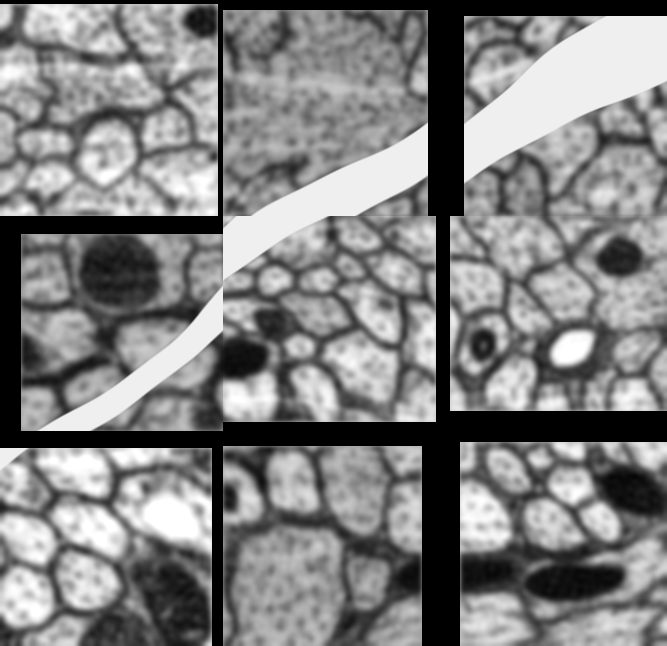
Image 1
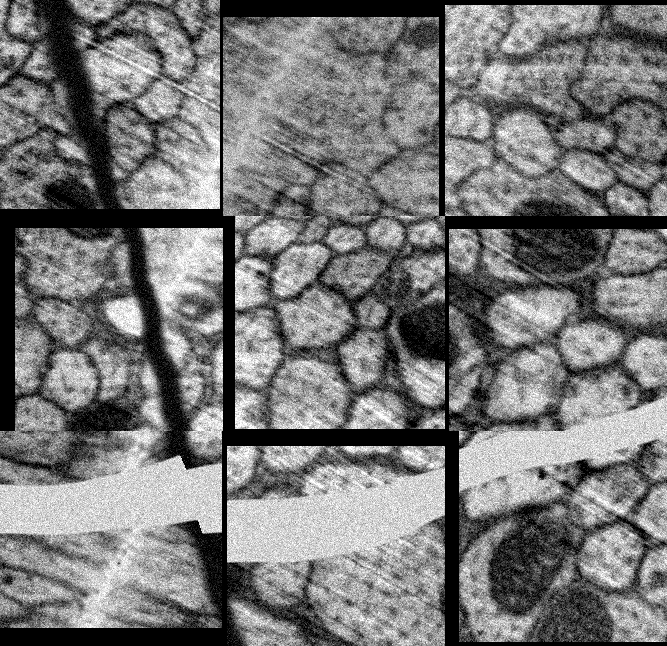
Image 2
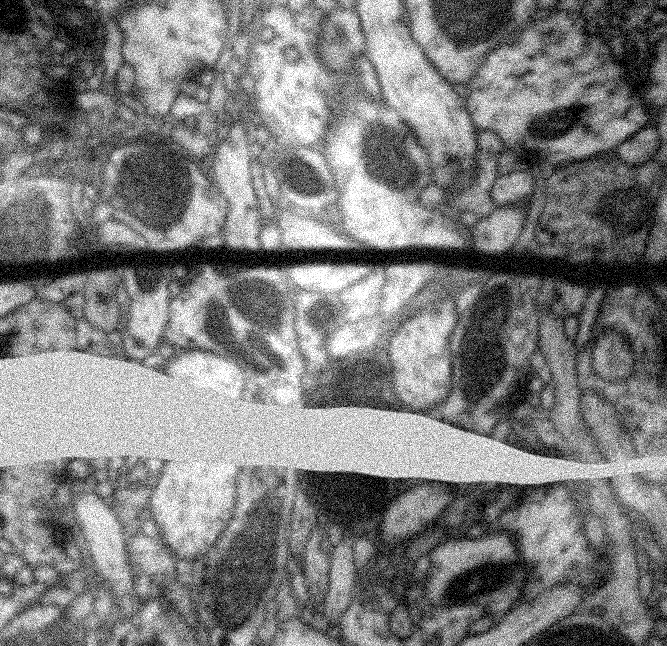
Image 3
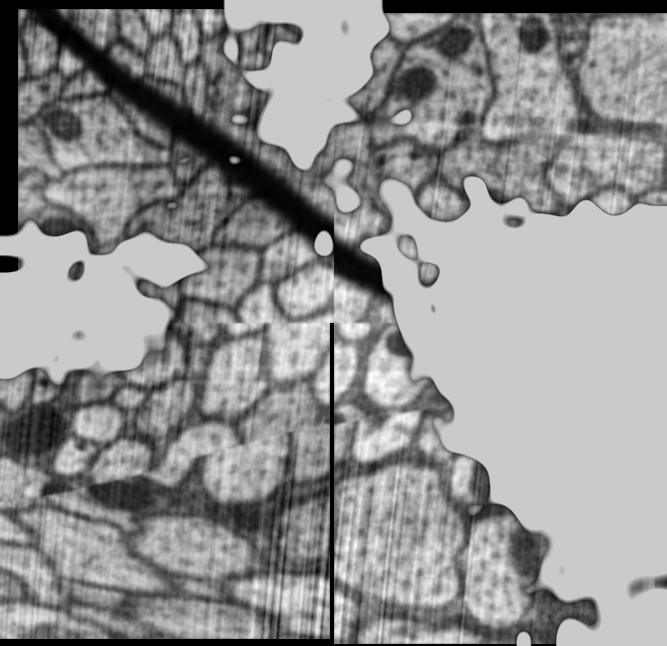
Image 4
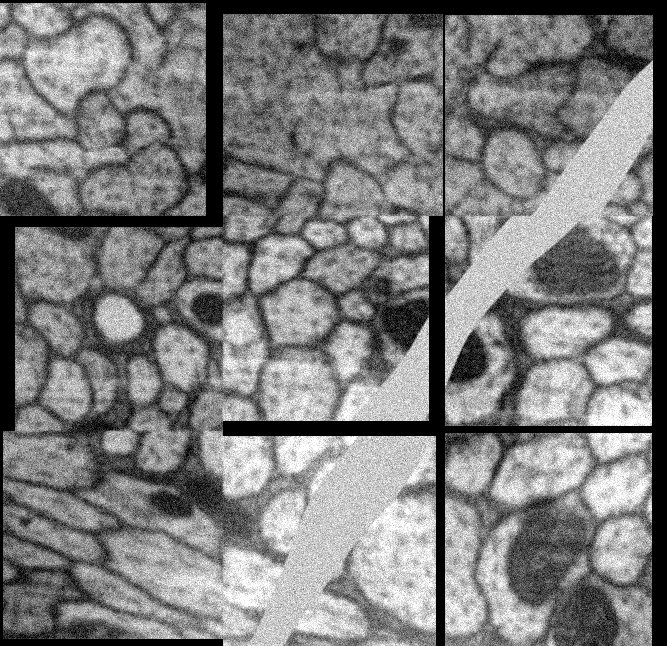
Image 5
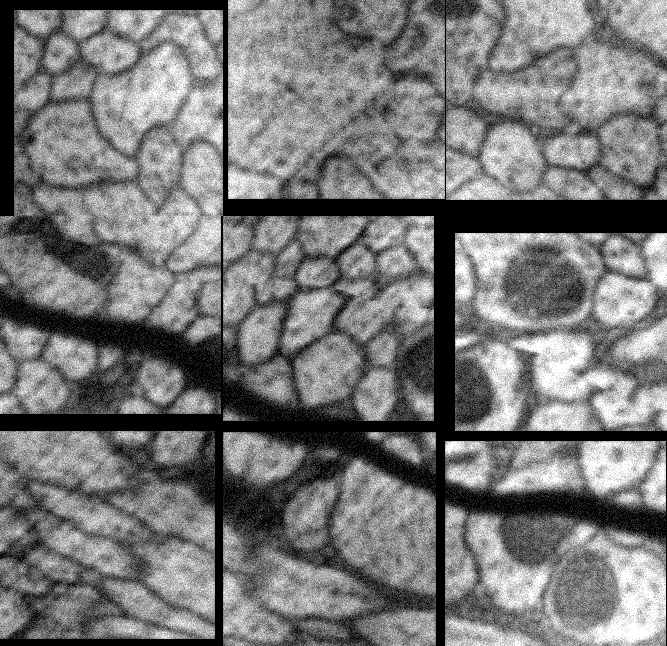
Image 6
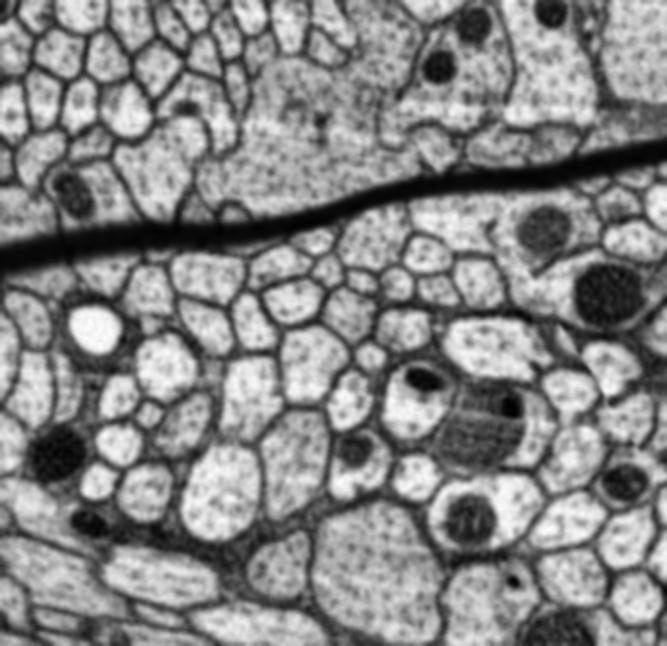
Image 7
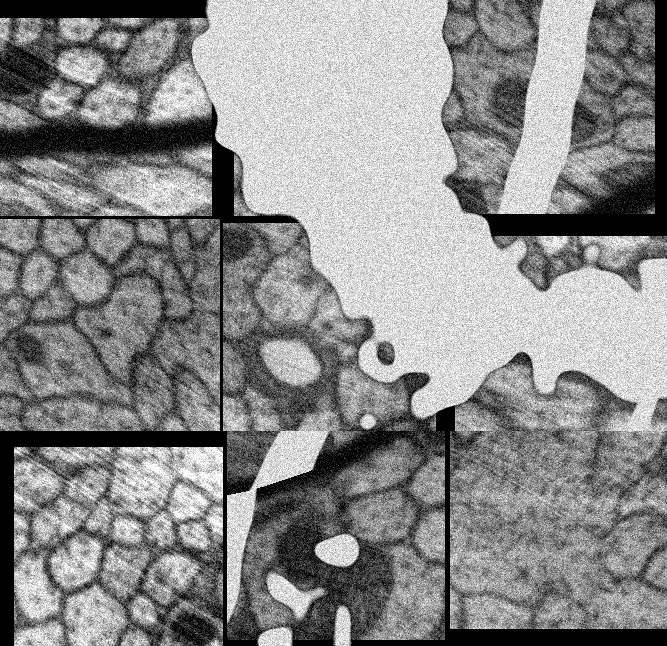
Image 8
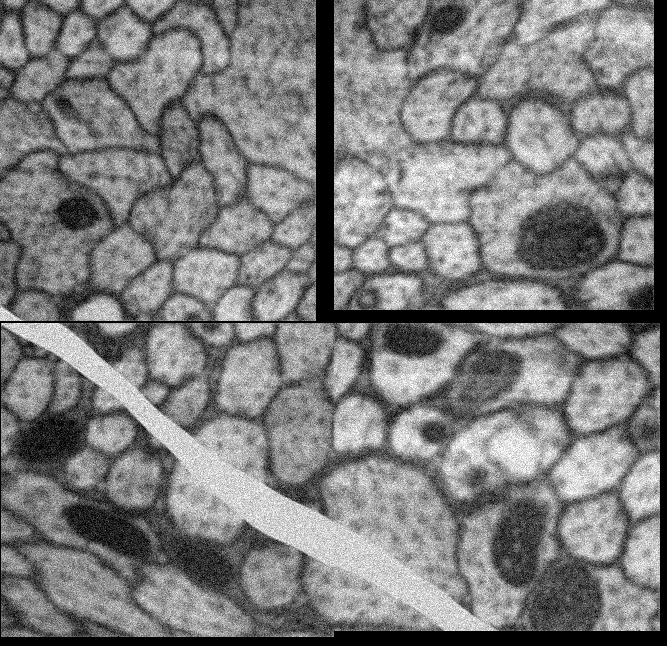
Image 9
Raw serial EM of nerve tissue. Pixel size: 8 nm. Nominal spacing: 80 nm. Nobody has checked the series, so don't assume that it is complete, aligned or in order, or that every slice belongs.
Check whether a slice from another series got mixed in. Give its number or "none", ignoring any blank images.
3

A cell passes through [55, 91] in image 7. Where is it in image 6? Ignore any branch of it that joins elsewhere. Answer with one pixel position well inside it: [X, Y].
[24, 54]

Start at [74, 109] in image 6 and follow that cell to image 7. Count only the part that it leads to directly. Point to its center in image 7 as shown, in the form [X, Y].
[95, 208]

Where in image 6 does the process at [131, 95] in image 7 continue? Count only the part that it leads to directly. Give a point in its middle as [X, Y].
[110, 53]

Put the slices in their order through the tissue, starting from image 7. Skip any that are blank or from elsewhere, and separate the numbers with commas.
7, 4, 8, 9, 1, 2, 5, 6

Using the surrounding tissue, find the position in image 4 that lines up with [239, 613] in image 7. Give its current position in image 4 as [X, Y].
[253, 579]

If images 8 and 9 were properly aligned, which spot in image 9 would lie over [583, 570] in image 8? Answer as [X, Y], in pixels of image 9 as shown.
[387, 141]

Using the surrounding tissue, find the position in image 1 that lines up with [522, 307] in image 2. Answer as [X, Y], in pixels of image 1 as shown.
[153, 333]

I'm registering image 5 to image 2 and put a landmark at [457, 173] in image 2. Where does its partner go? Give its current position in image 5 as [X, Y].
[453, 199]

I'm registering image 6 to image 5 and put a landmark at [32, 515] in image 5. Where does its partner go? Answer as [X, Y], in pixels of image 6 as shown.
[43, 518]

